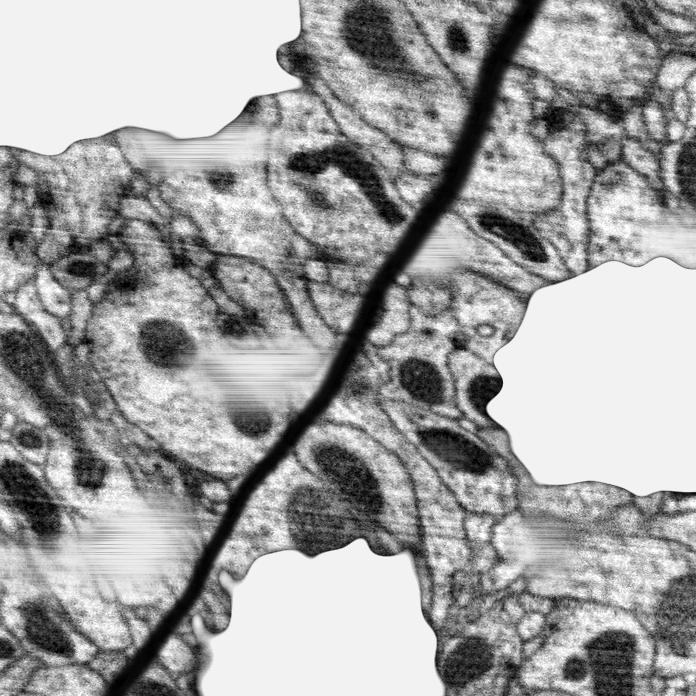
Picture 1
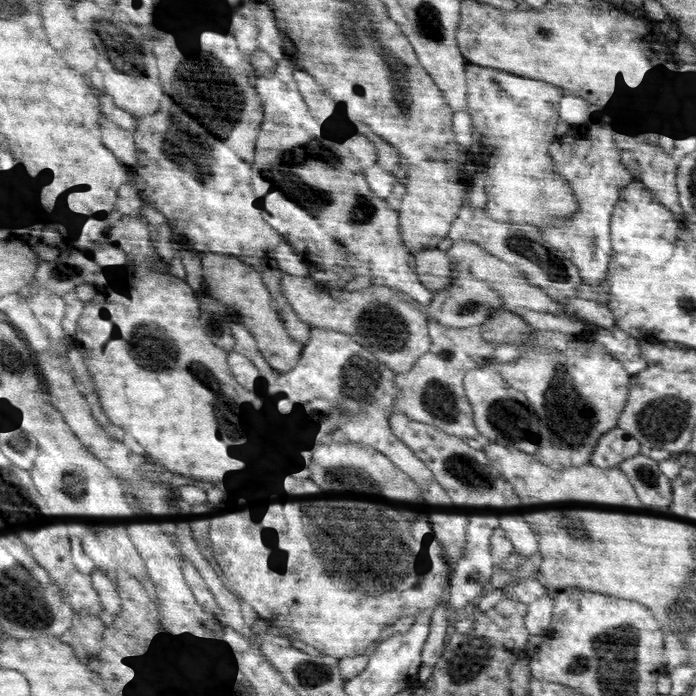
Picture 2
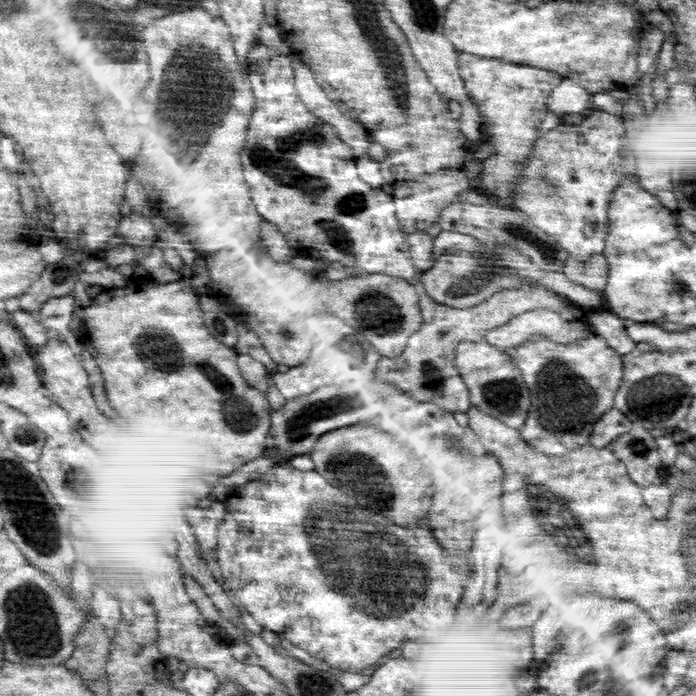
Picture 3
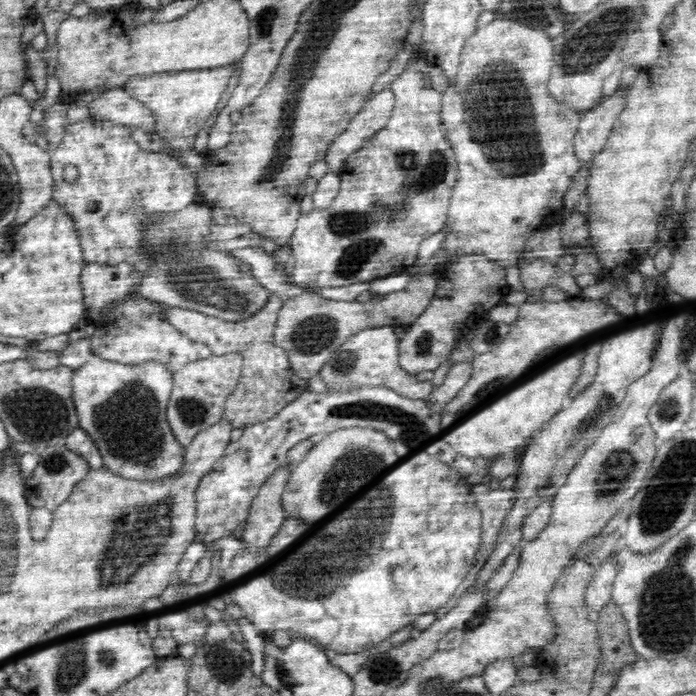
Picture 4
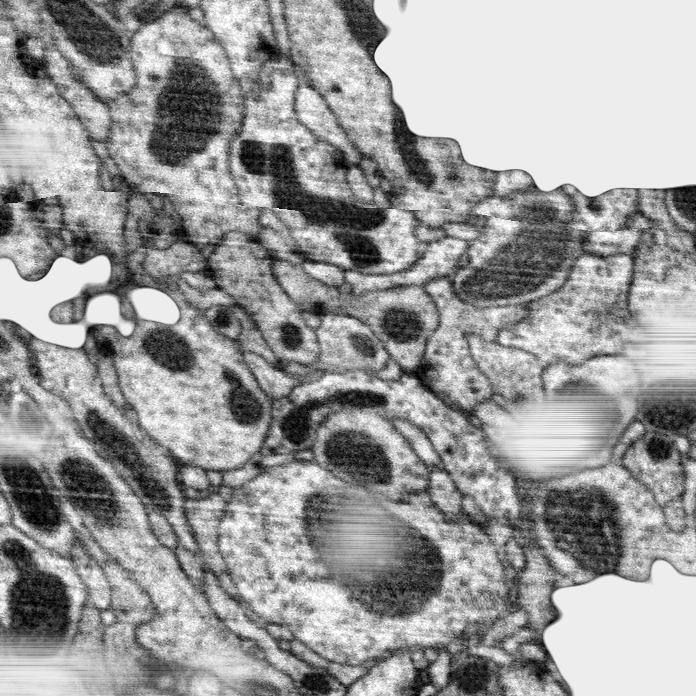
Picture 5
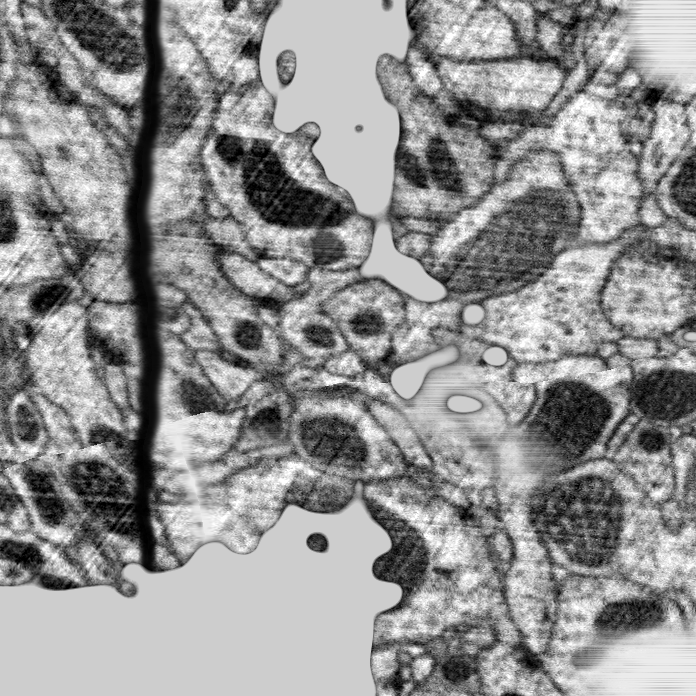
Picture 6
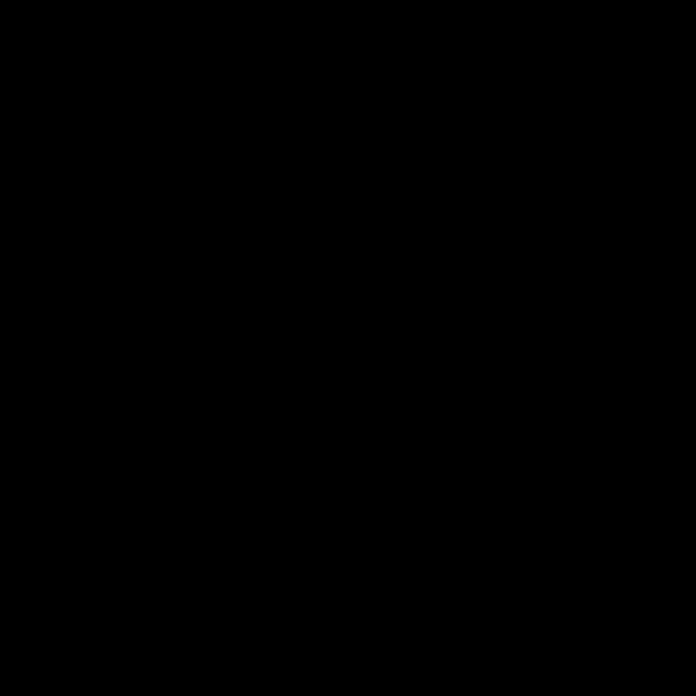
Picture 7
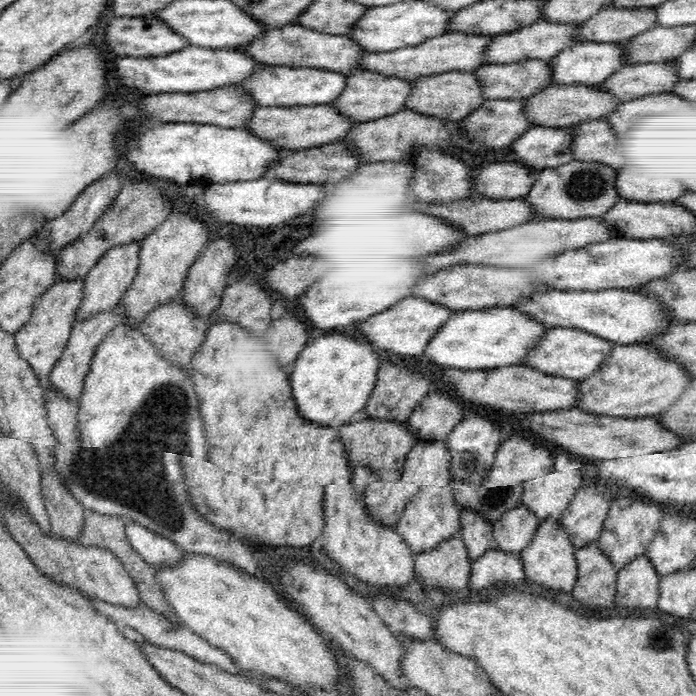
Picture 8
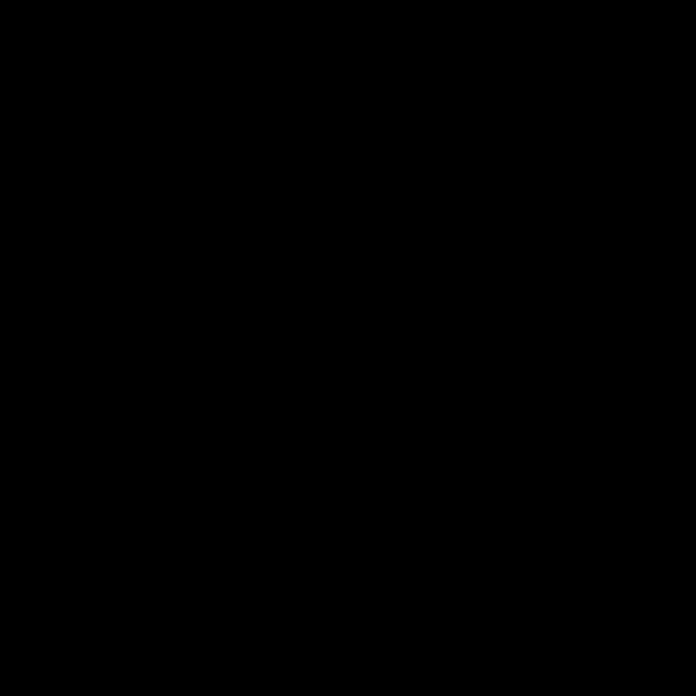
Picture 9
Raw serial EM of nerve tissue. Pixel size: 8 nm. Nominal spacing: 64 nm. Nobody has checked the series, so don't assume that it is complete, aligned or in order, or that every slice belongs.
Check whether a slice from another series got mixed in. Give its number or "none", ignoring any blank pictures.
8

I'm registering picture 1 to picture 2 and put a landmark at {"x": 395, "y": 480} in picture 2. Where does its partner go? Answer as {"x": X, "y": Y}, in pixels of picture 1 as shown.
{"x": 379, "y": 455}

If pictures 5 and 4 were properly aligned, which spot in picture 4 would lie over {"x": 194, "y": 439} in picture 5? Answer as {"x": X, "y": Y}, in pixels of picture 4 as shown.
{"x": 505, "y": 426}

